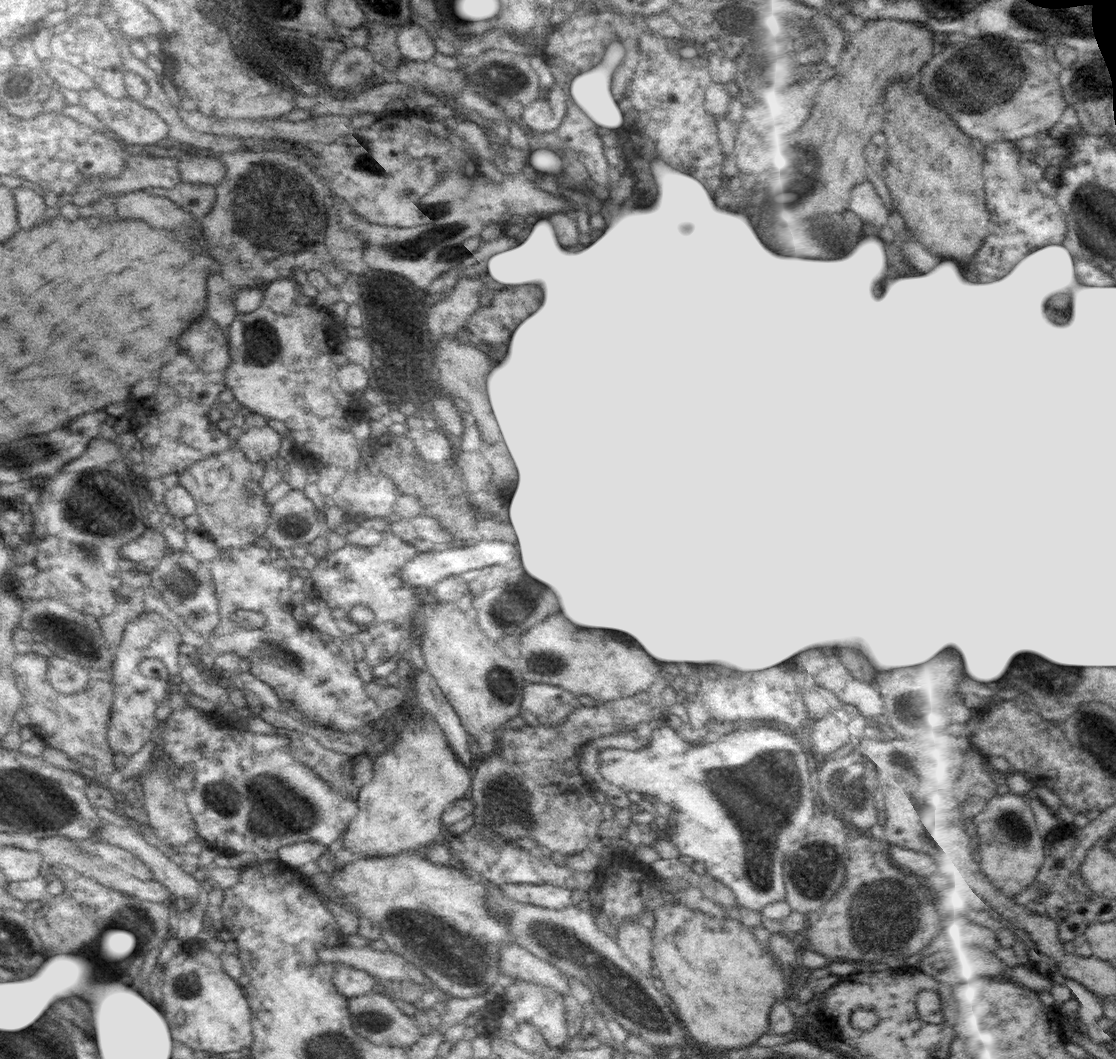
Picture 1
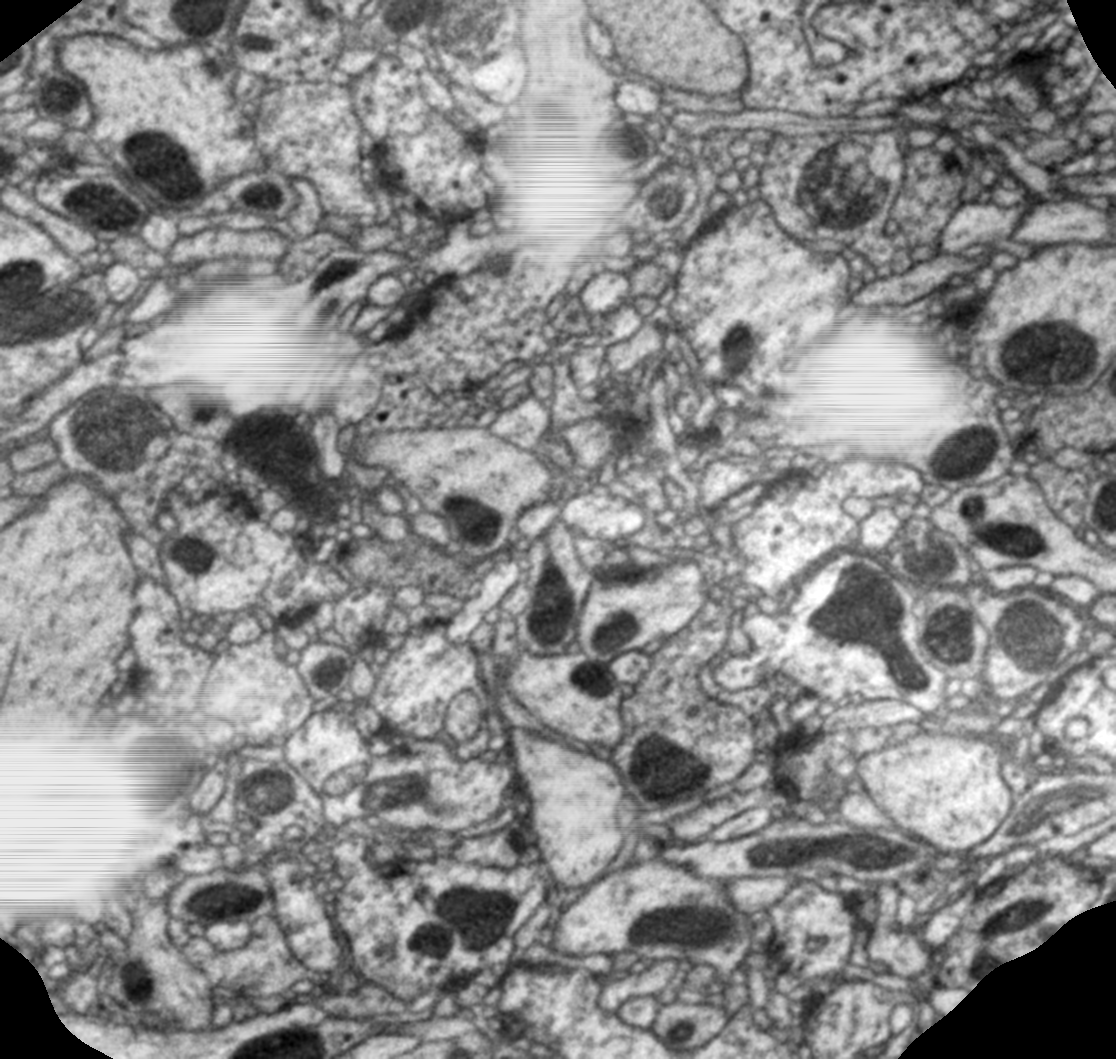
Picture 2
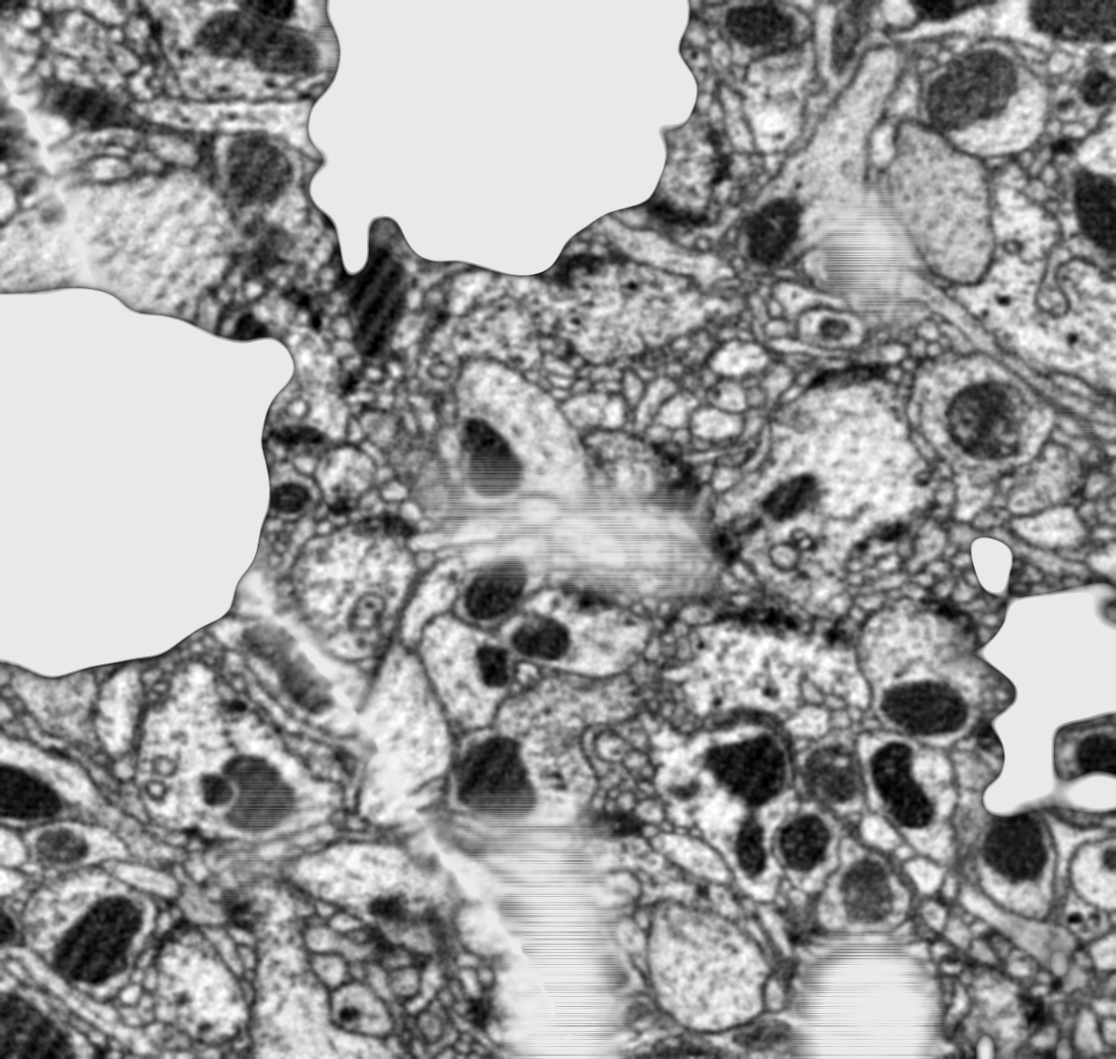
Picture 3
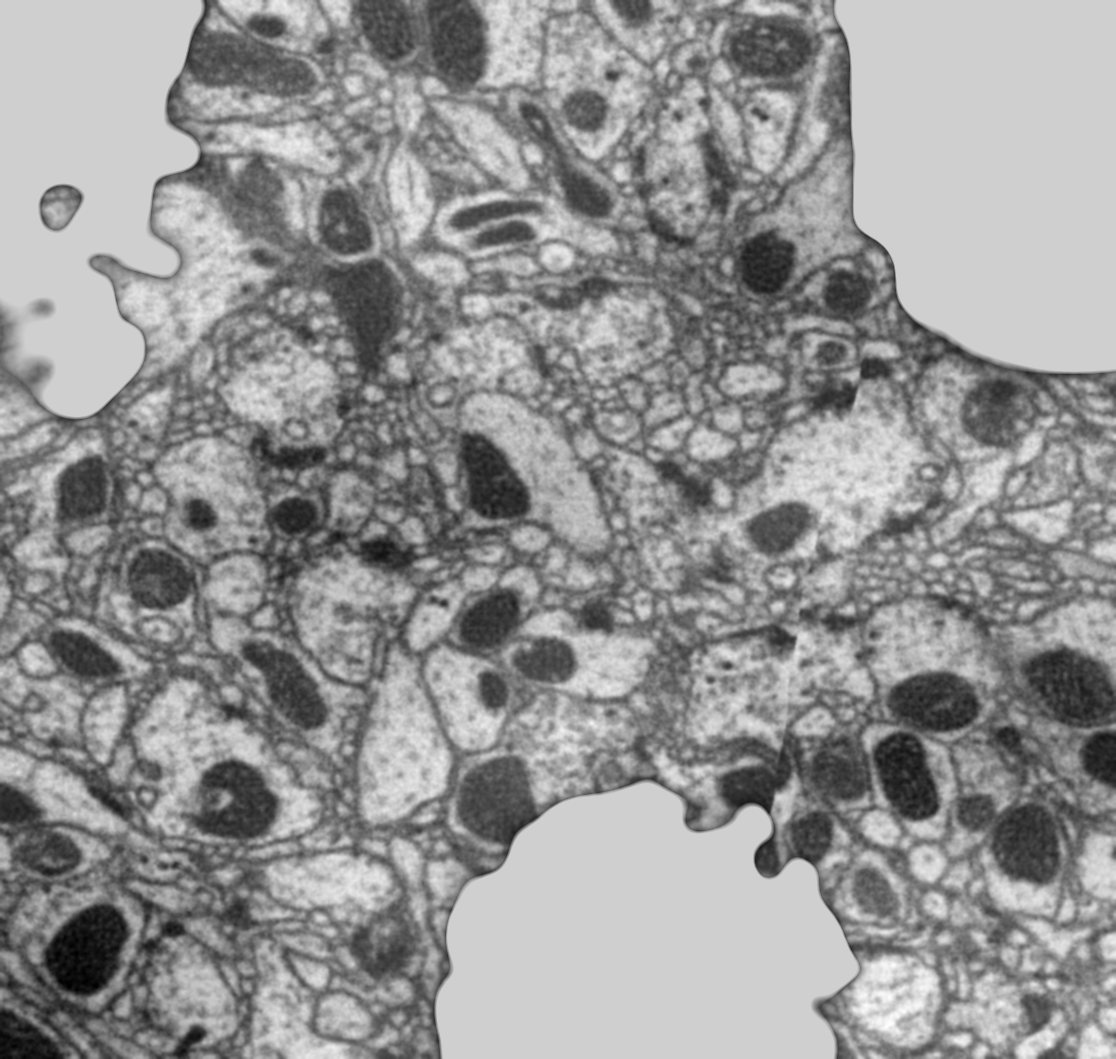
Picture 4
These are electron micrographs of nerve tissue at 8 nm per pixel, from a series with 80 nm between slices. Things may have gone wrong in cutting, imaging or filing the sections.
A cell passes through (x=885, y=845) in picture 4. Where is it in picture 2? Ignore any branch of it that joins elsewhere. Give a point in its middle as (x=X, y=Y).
(x=1005, y=580)

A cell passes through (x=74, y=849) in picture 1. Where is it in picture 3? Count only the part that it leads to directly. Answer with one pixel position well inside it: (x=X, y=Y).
(x=144, y=878)

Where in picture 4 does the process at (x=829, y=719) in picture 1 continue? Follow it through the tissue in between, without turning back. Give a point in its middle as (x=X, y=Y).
(x=818, y=723)

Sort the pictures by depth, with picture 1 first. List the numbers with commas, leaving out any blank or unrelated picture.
1, 2, 3, 4

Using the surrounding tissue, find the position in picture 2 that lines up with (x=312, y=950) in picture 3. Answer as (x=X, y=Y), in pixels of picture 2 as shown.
(x=607, y=1010)

